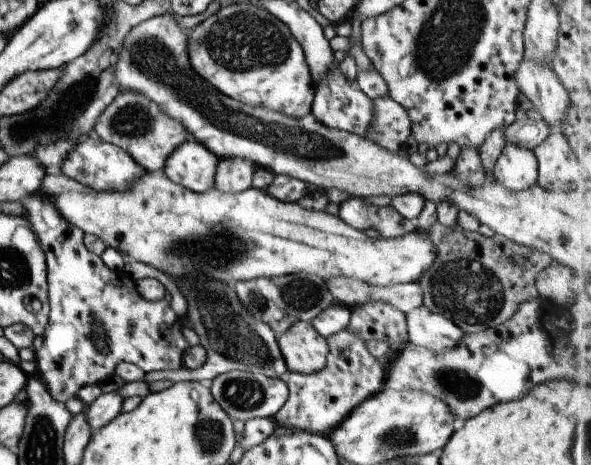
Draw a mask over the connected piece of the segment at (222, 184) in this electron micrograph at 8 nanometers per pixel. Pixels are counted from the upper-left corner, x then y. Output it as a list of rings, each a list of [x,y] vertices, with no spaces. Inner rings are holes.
[[[220,159],[213,188],[223,193],[237,194],[252,187],[256,166],[249,159]]]

